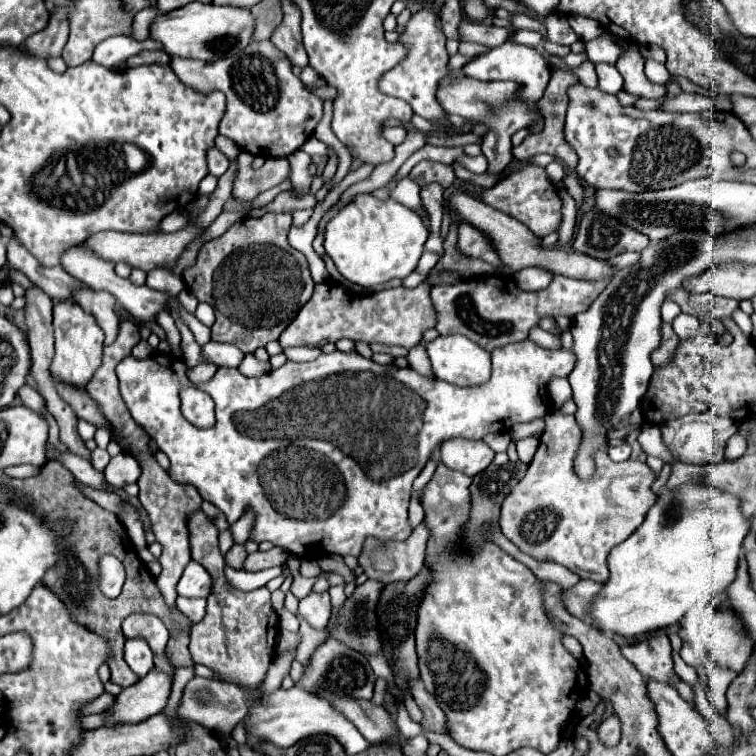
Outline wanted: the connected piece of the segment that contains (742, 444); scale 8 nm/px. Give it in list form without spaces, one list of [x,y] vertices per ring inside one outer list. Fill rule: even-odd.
[[[737,431],[729,441],[725,449],[725,459],[737,459],[747,453],[747,439]]]

